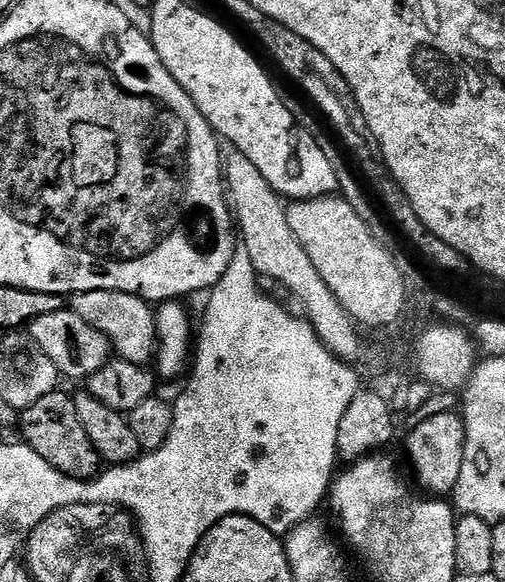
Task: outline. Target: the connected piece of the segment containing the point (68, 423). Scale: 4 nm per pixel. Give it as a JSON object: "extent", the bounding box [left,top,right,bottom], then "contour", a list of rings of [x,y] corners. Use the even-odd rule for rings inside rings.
{"extent":[19,392,103,479],"contour":[[[56,392],[44,396],[33,407],[28,407],[20,415],[19,427],[24,445],[30,446],[47,464],[54,466],[72,478],[90,479],[97,477],[103,469],[103,463],[95,444],[91,444],[91,436],[87,436],[79,412],[75,412],[75,404],[67,393]]]}

